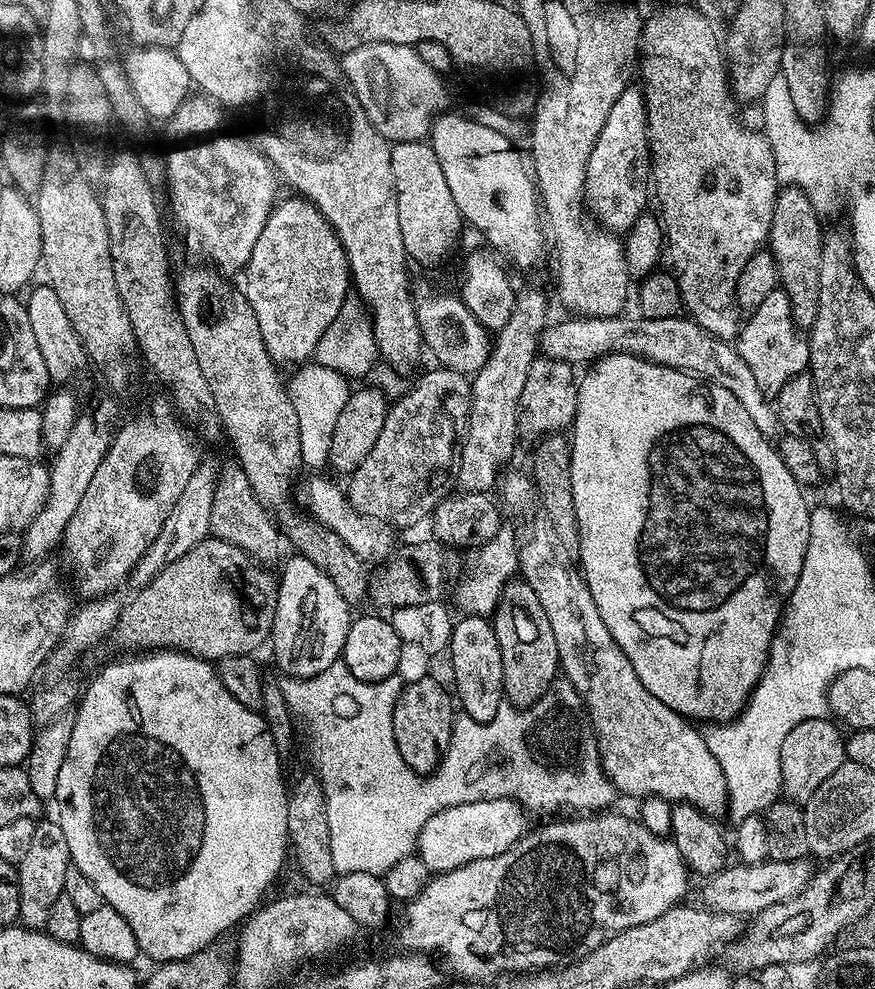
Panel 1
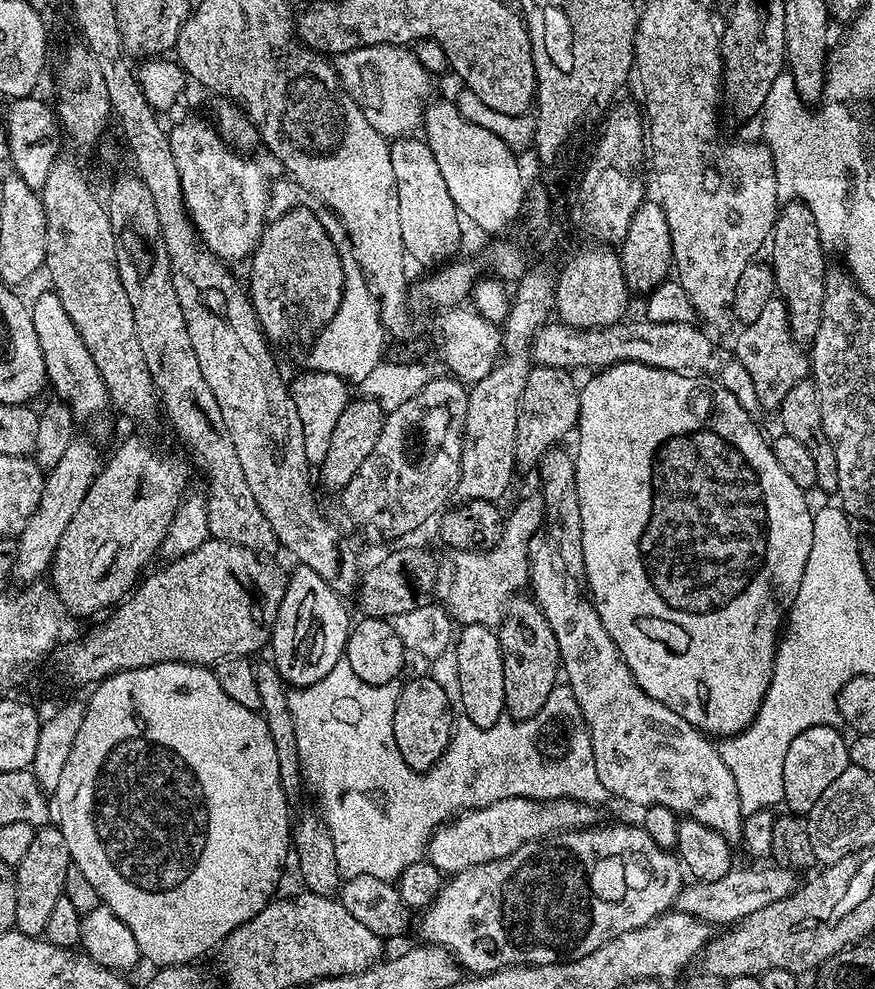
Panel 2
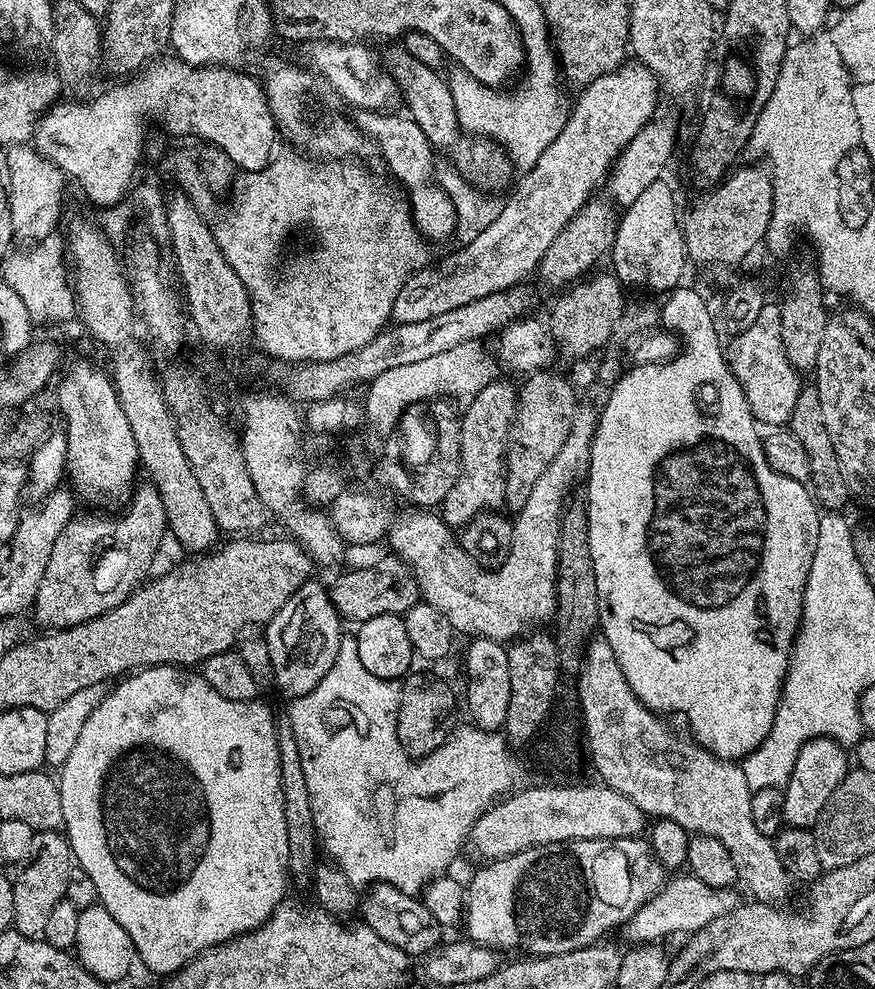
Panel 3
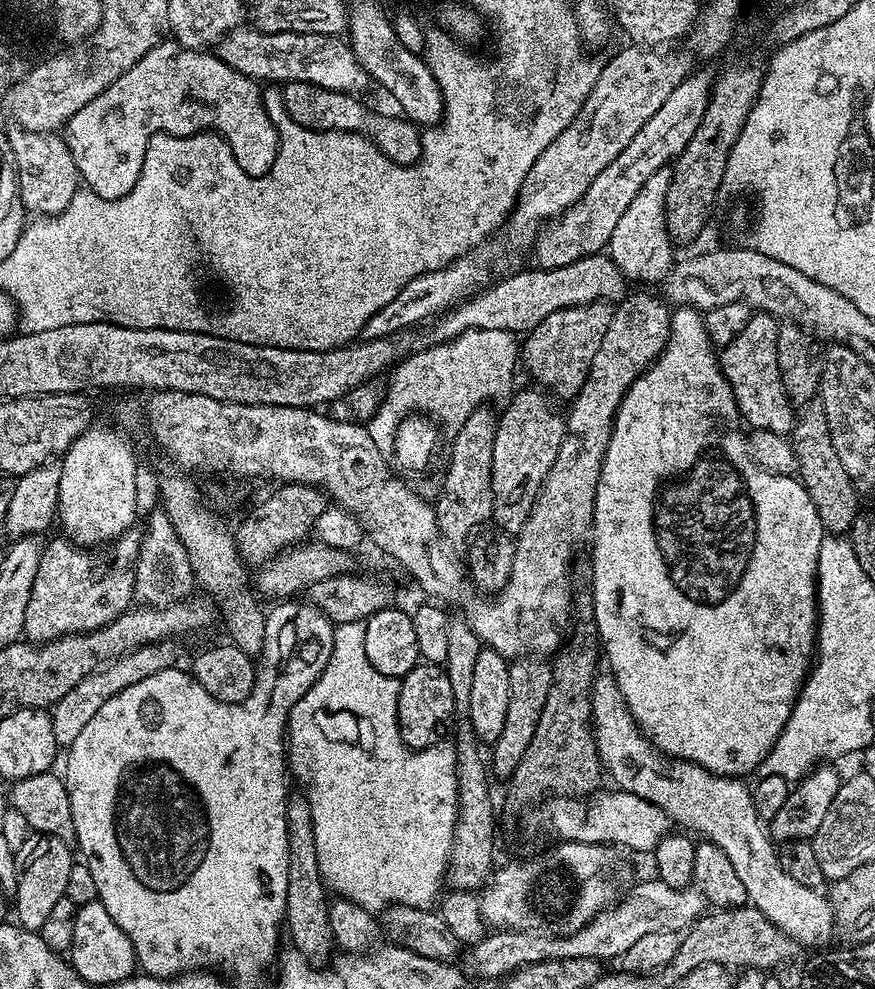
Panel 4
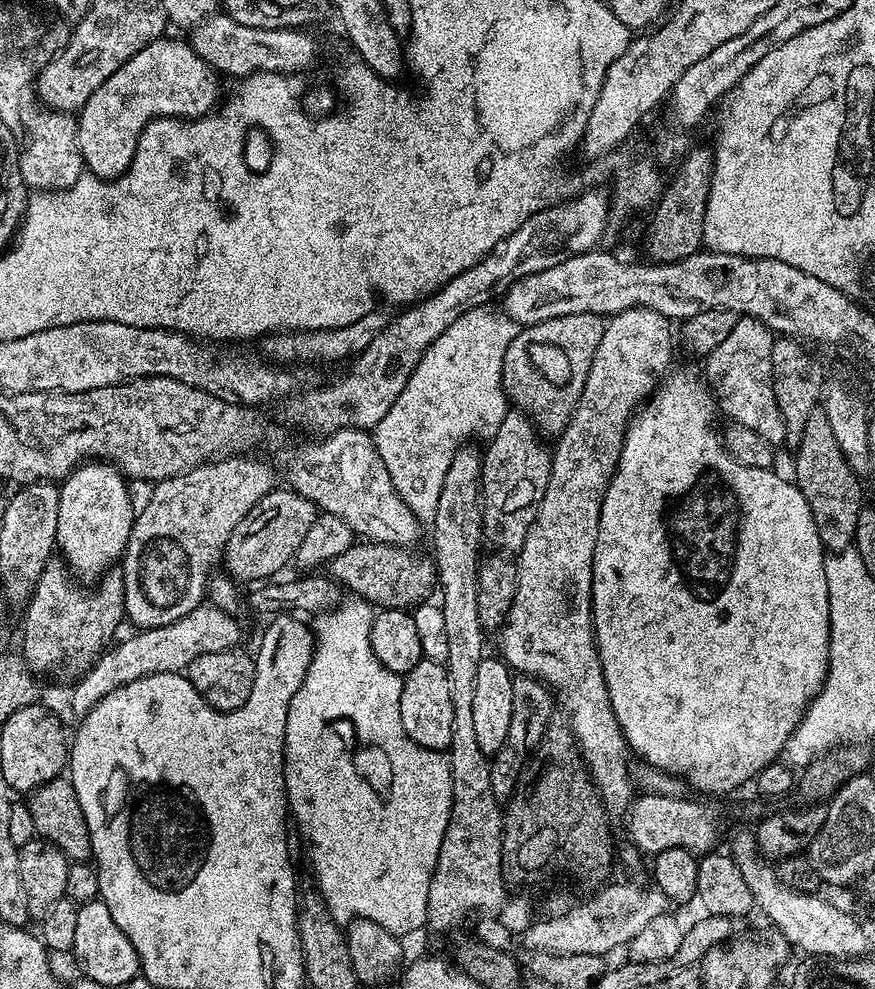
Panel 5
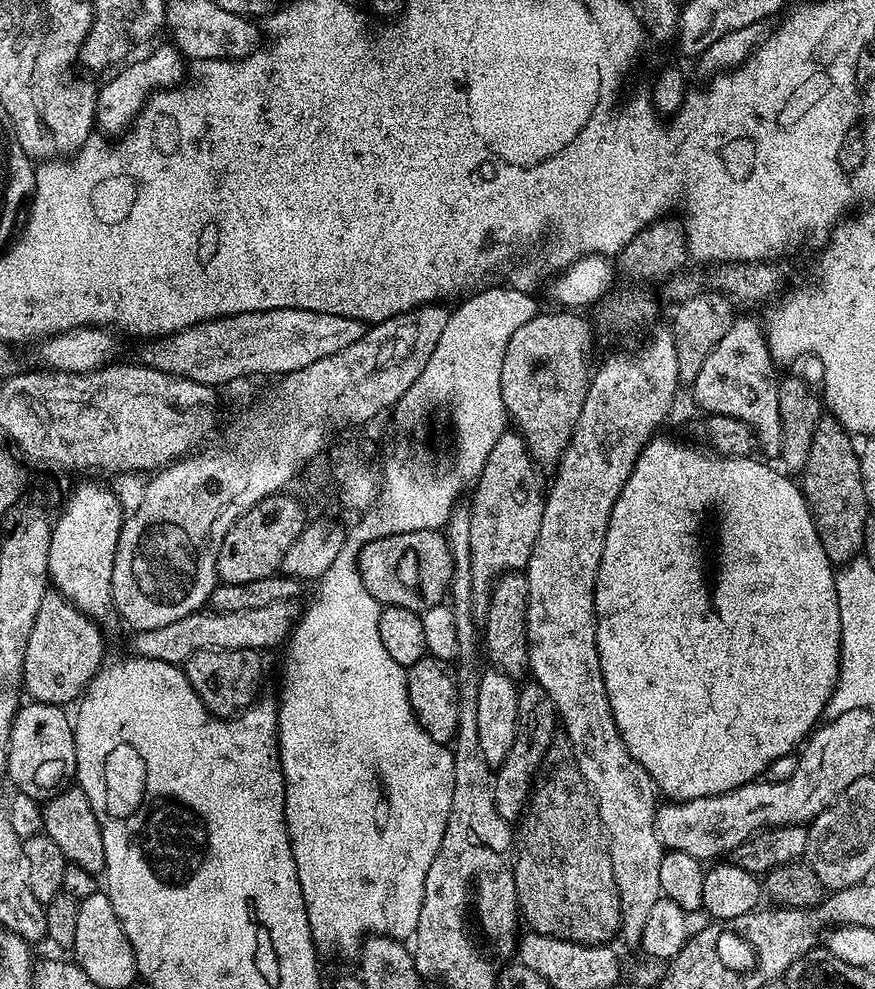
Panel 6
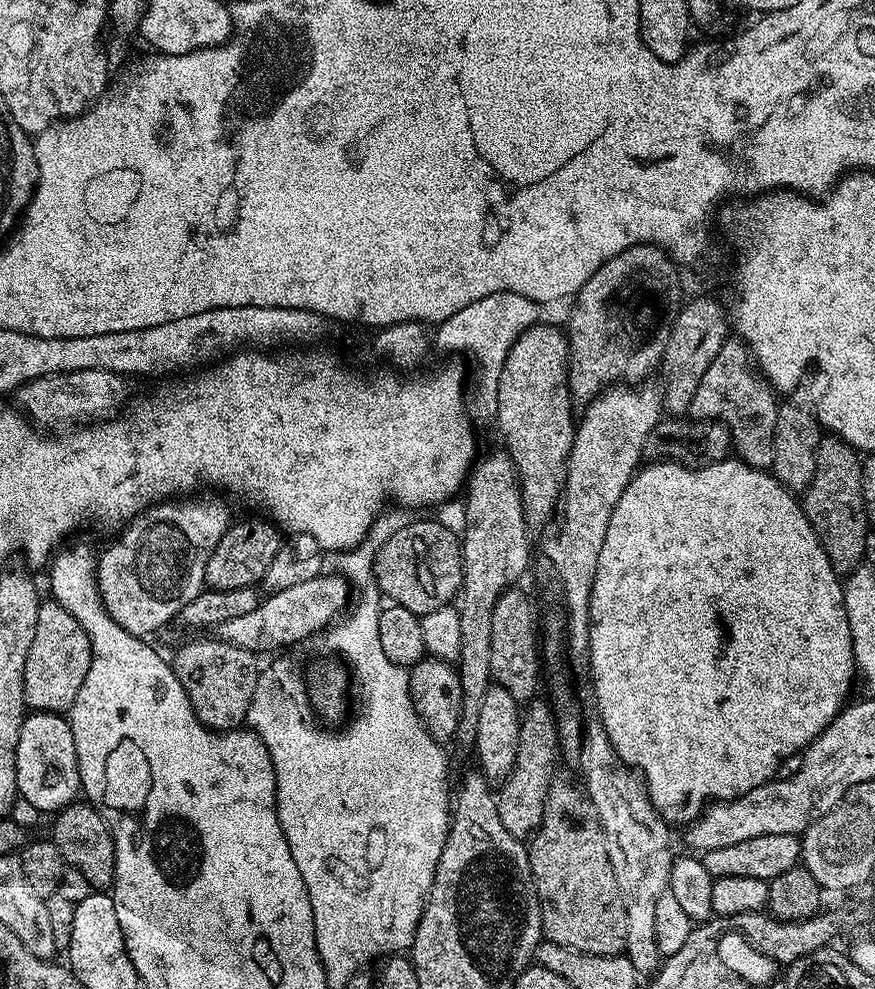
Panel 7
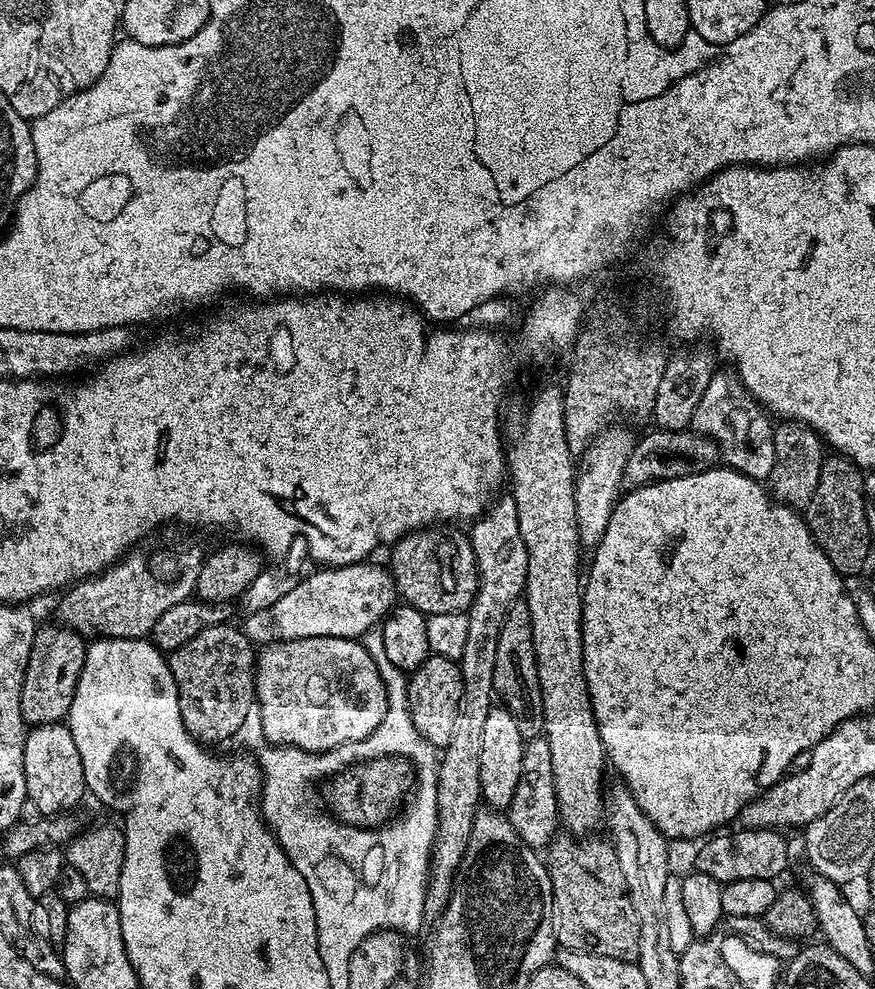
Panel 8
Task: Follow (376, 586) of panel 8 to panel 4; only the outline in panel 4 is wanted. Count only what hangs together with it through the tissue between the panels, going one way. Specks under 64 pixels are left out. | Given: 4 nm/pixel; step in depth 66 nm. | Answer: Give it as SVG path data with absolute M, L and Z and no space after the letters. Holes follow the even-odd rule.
M172 642L143 644L142 647L127 652L125 656L120 656L111 664L106 664L103 668L91 672L86 678L82 678L82 682L78 682L78 686L74 686L74 690L70 690L66 698L53 704L50 709L57 745L70 746L74 738L78 738L78 734L82 734L82 729L90 723L90 718L94 718L94 714L98 714L98 710L102 710L102 706L106 706L110 698L114 698L114 694L126 690L126 686L134 686L134 682L142 682L142 678L150 678L162 670L173 667L177 663L174 645Z

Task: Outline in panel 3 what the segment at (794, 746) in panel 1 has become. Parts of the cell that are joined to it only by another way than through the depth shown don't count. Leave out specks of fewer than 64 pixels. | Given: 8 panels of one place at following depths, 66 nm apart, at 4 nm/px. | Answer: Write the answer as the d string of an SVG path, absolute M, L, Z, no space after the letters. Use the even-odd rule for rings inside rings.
M823 736L814 738L802 746L798 758L794 762L794 770L790 774L787 784L782 791L784 801L782 802L783 823L790 828L811 829L816 820L822 814L826 802L838 790L842 778L846 778L850 771L850 756L846 753L845 745L836 740Z

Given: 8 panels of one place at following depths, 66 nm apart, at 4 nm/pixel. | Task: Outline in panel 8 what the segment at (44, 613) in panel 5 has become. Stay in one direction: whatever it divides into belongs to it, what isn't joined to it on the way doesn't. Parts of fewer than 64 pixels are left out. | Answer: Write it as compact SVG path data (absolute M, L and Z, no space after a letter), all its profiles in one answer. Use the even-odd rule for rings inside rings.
M52 622L49 628L37 627L34 646L26 662L26 678L22 682L22 718L25 725L58 724L67 717L82 674L85 647L85 637L72 628L56 622Z

